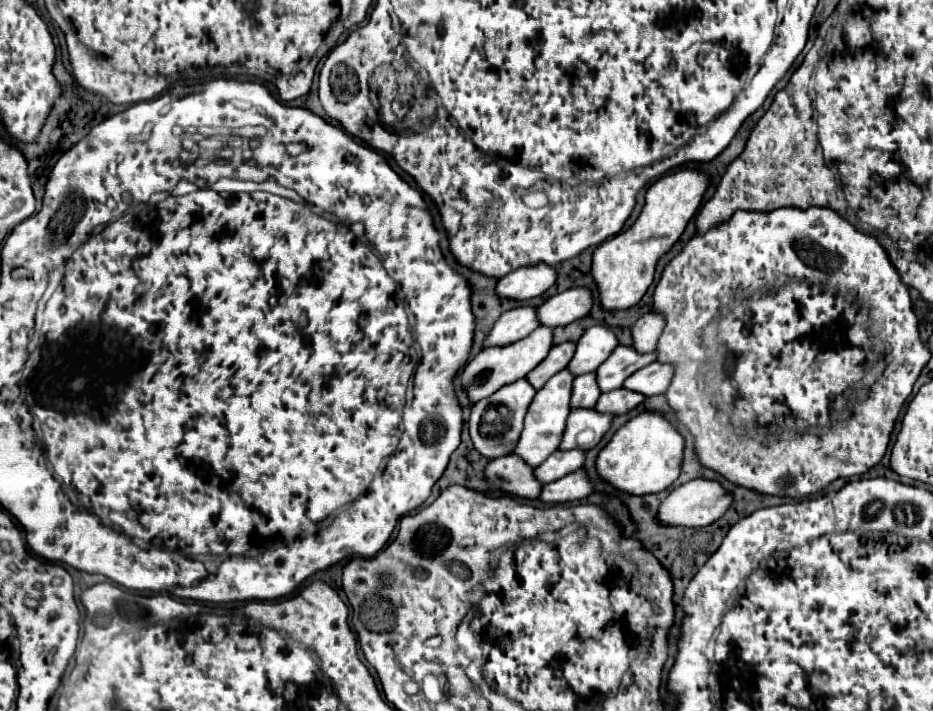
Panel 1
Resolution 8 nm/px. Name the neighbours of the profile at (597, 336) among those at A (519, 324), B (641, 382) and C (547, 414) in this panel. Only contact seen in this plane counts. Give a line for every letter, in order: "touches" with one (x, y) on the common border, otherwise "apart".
A: apart
B: apart
C: touches (570, 372)

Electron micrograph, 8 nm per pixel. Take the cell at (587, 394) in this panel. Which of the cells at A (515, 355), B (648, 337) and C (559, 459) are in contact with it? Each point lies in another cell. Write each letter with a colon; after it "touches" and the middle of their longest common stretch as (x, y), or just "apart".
A: apart
B: apart
C: apart

